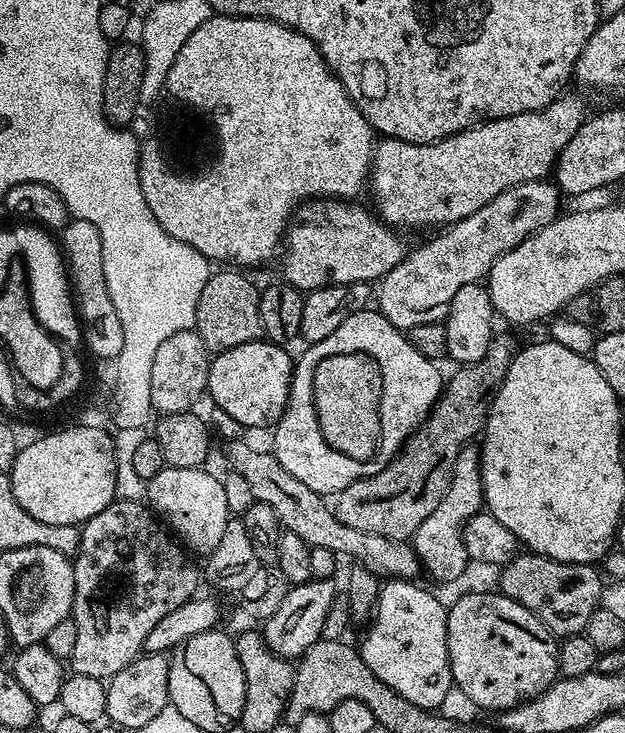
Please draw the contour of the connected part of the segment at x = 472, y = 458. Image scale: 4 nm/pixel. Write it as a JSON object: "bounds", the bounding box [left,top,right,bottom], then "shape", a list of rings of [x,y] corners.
{"bounds":[410,442,484,580],"shape":[[[470,442],[462,450],[462,454],[458,454],[458,462],[454,462],[454,474],[450,478],[450,486],[446,490],[442,502],[438,502],[438,506],[434,506],[434,510],[428,515],[426,522],[422,522],[422,526],[418,526],[416,533],[410,537],[410,545],[416,552],[420,567],[425,573],[428,571],[436,580],[456,580],[470,567],[470,561],[466,554],[466,542],[464,541],[464,527],[466,522],[470,522],[473,514],[481,511],[484,507],[484,483],[480,469],[480,450],[475,443]]]}

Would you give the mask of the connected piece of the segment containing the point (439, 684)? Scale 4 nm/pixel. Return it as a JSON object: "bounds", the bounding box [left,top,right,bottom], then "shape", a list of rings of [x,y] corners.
{"bounds":[358,579,453,710],"shape":[[[389,579],[387,583],[380,589],[377,598],[375,611],[371,615],[370,623],[367,625],[368,633],[364,636],[364,641],[358,644],[360,656],[366,662],[366,666],[370,666],[370,670],[374,670],[374,678],[378,678],[382,682],[386,682],[386,686],[390,686],[390,690],[394,690],[398,694],[402,694],[402,698],[406,698],[406,702],[414,702],[414,706],[419,708],[427,708],[429,710],[439,709],[440,703],[448,696],[448,691],[453,691],[452,671],[450,670],[450,654],[448,653],[448,608],[438,597],[432,592],[427,592],[424,588],[419,588],[418,583],[411,579]]]}

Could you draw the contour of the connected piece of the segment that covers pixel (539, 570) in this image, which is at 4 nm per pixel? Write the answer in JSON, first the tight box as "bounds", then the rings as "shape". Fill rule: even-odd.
{"bounds":[499,551,606,637],"shape":[[[525,551],[499,569],[501,596],[510,598],[530,610],[557,637],[579,636],[590,614],[601,607],[606,587],[601,573],[591,564],[563,564],[535,552]]]}

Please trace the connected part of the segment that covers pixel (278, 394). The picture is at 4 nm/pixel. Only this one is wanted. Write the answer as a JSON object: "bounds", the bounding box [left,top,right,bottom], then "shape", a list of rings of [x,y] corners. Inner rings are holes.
{"bounds":[207,338,294,430],"shape":[[[261,338],[215,353],[208,366],[207,395],[212,395],[221,413],[241,423],[245,430],[275,425],[286,410],[292,385],[294,356],[288,351],[287,347]]]}

